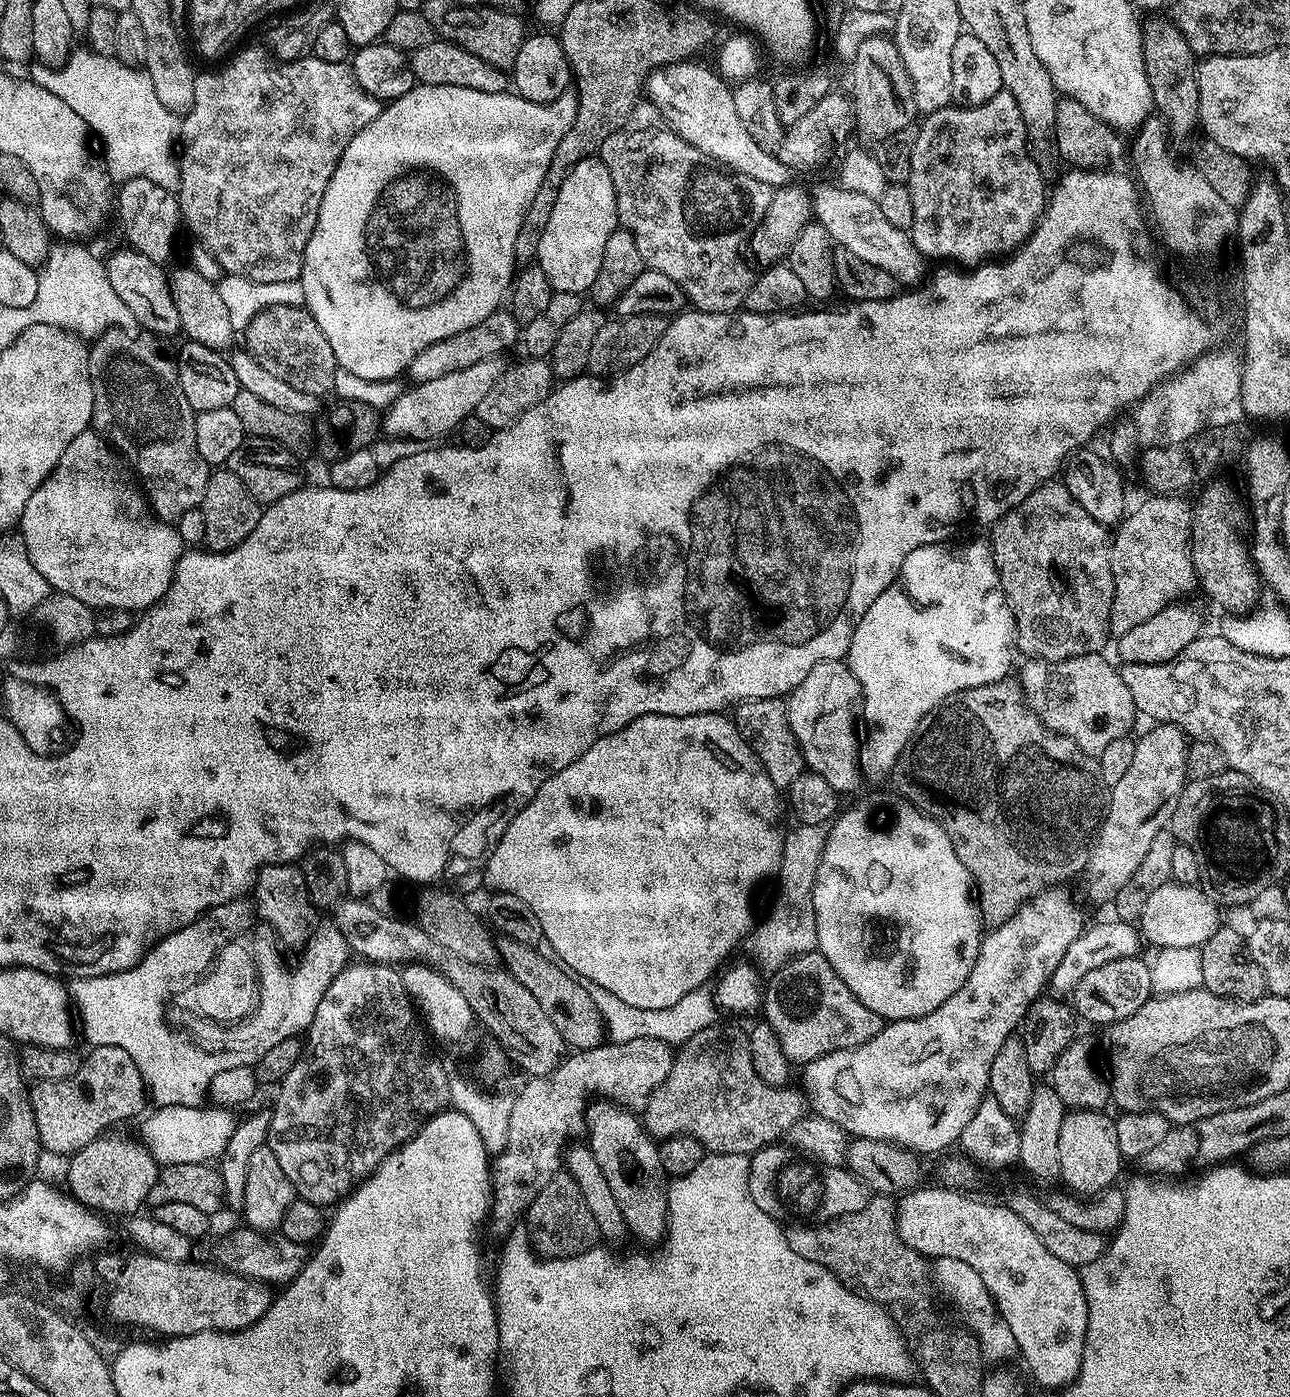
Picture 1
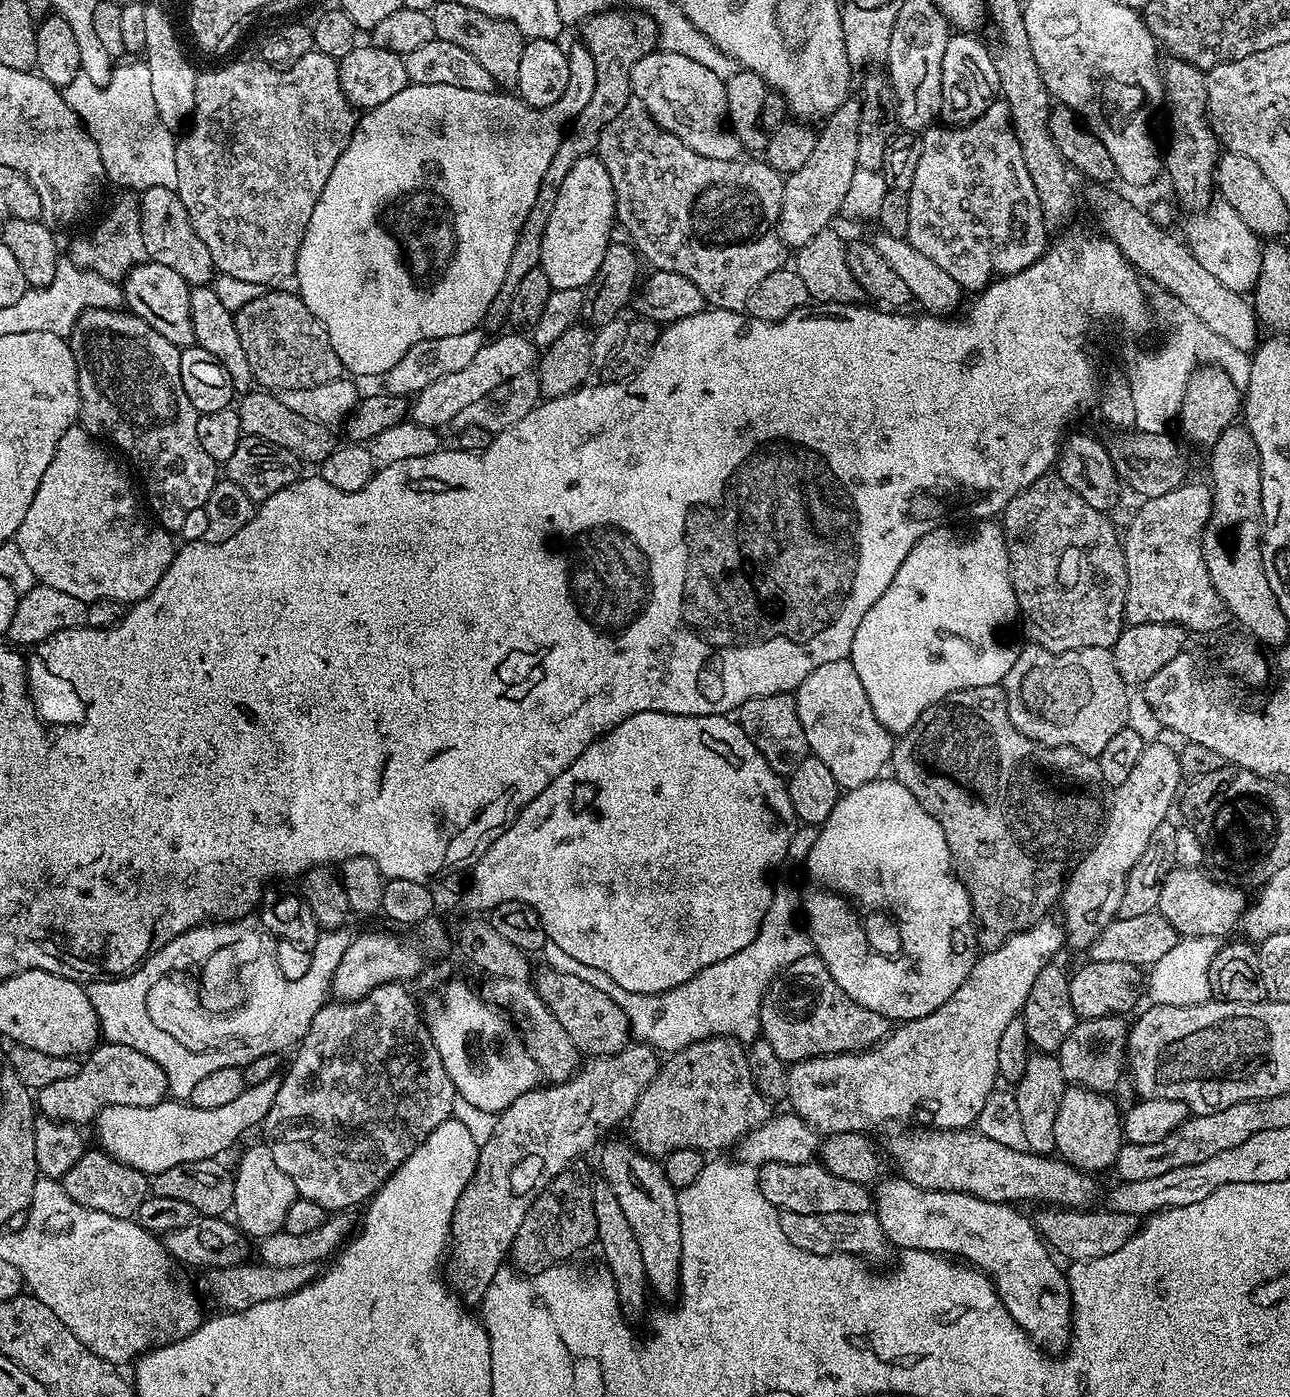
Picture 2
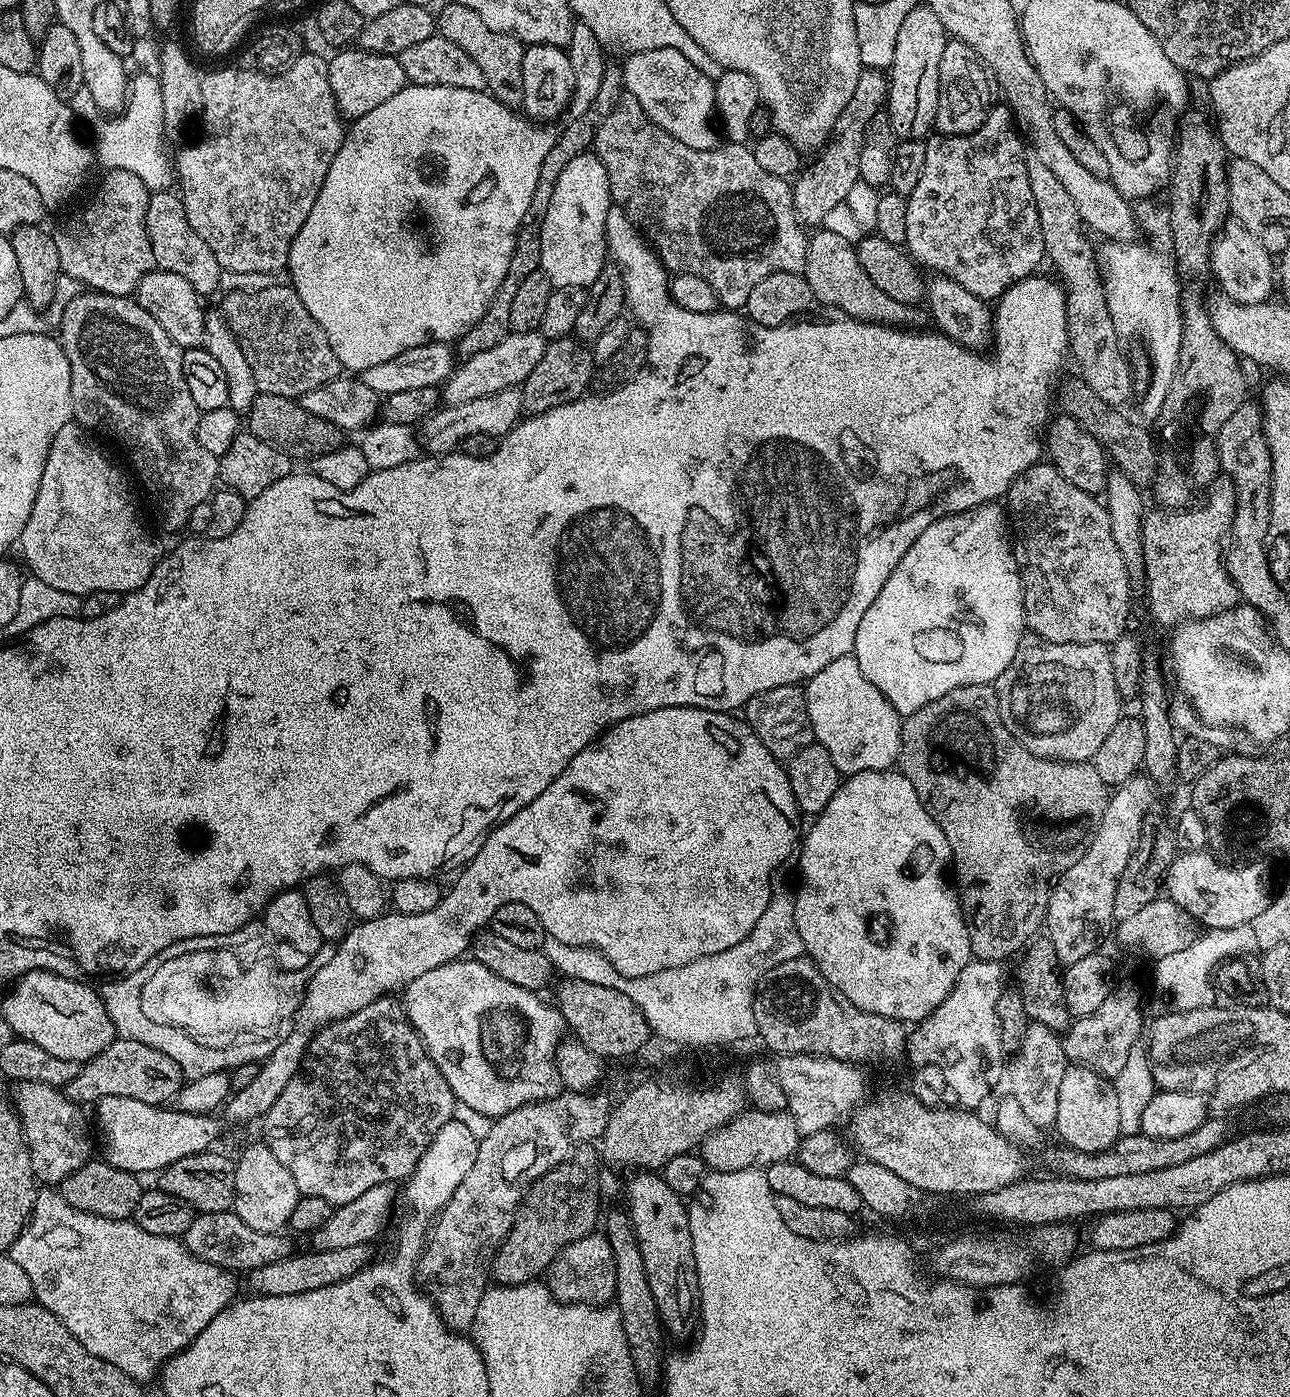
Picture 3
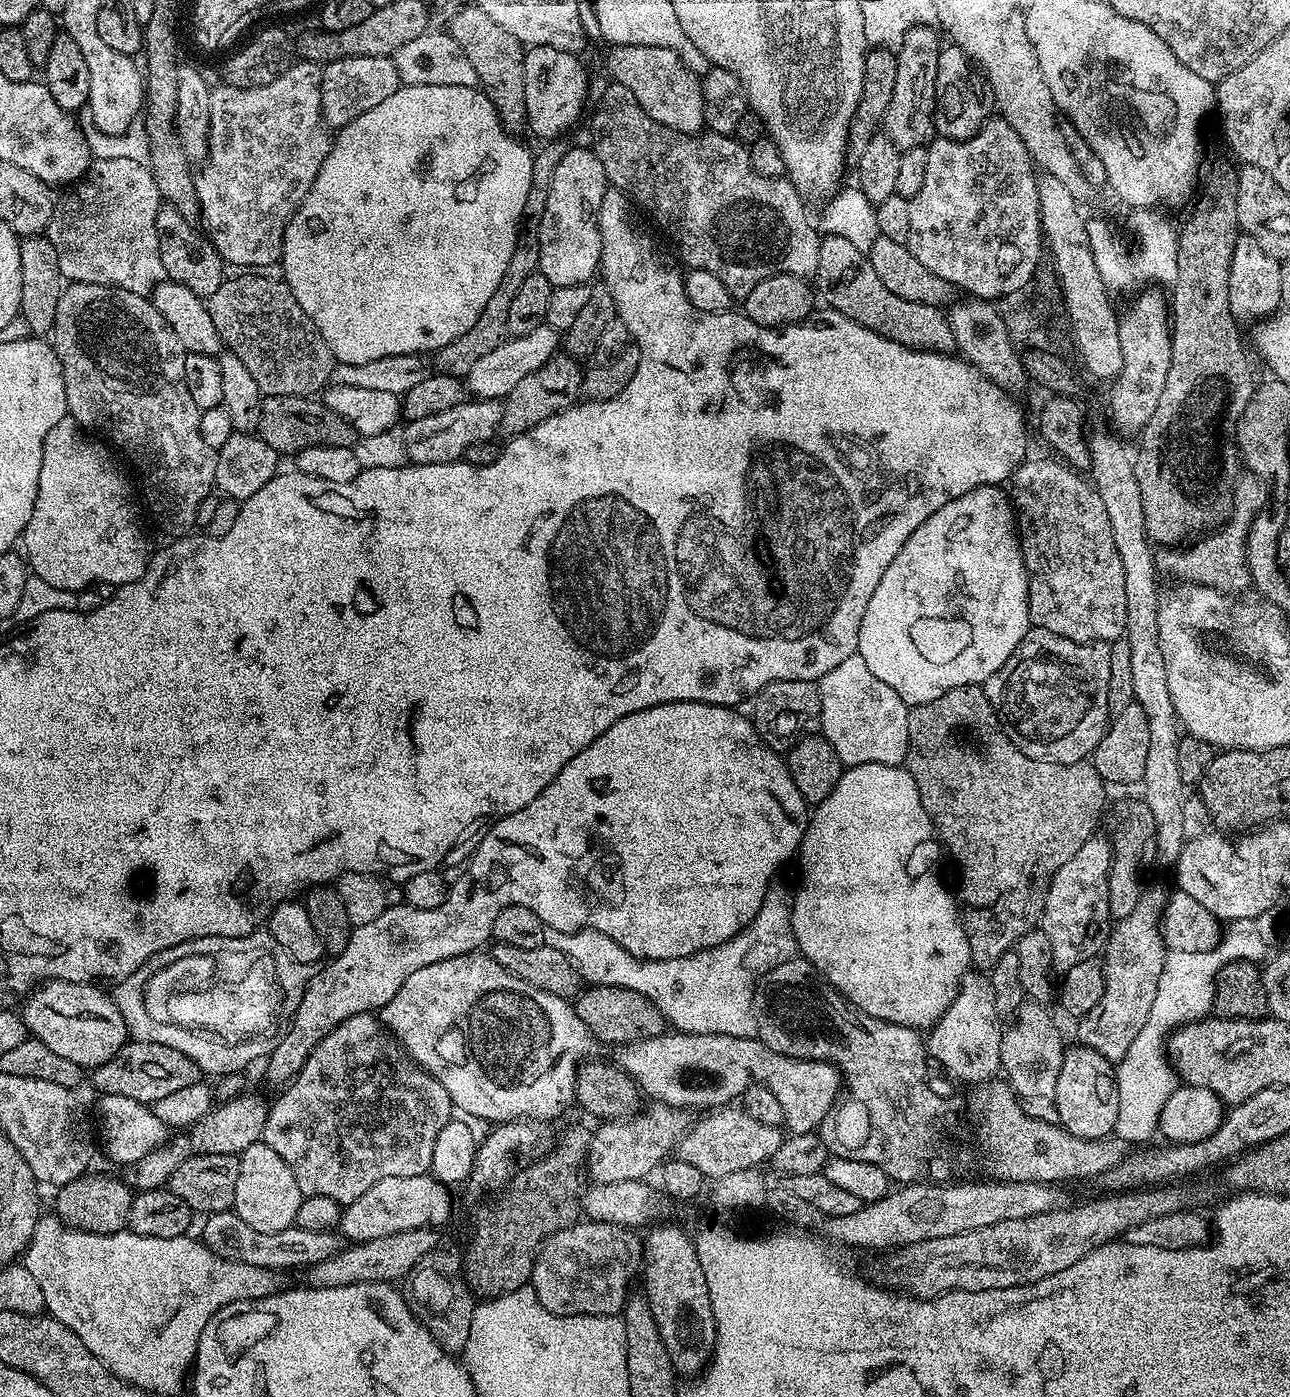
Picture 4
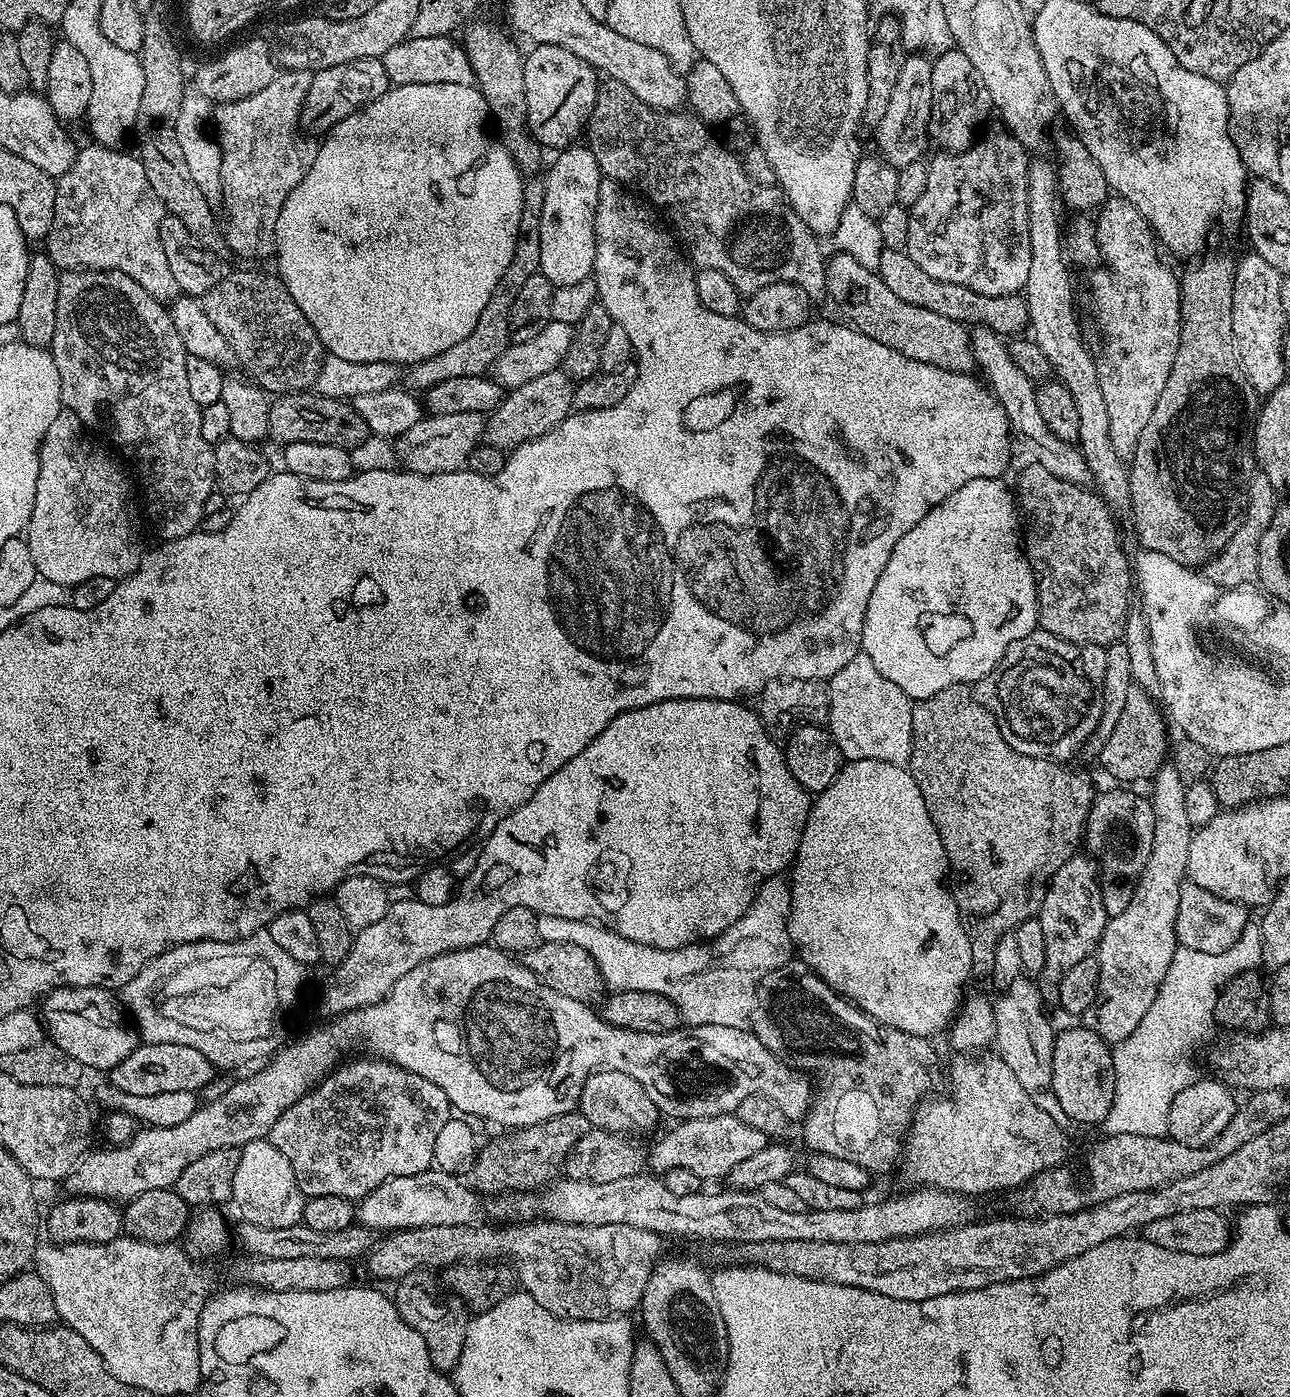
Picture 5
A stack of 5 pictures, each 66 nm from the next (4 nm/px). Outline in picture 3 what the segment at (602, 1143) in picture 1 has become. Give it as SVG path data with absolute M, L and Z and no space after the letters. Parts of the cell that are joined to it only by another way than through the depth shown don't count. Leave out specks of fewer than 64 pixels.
M636 1170L629 1176L632 1177L624 1188L624 1200L628 1203L626 1211L636 1230L646 1266L646 1278L650 1282L650 1294L654 1294L661 1325L669 1337L691 1341L698 1328L698 1293L685 1201L670 1190L655 1171Z

